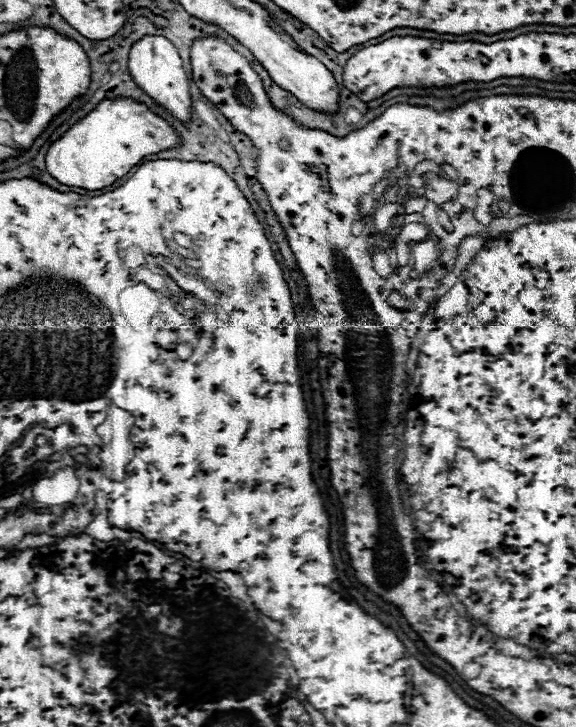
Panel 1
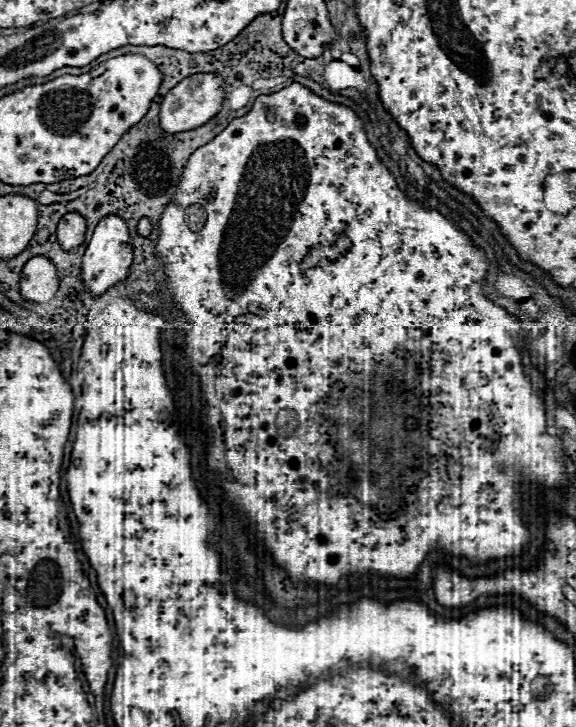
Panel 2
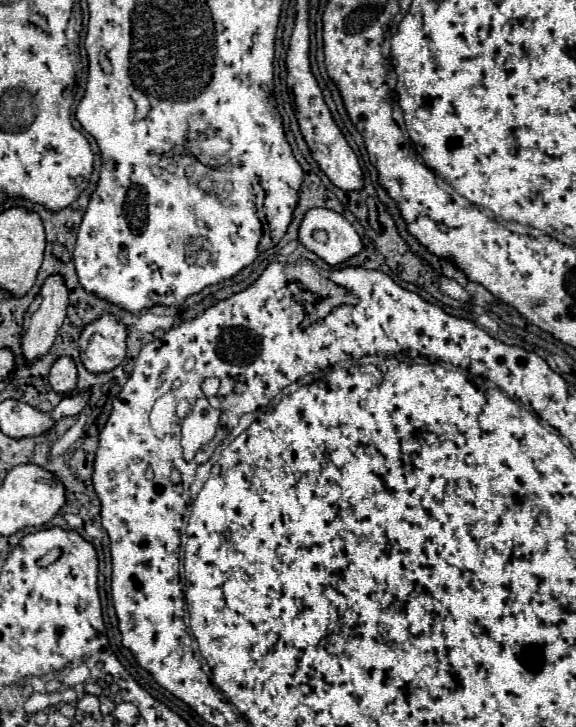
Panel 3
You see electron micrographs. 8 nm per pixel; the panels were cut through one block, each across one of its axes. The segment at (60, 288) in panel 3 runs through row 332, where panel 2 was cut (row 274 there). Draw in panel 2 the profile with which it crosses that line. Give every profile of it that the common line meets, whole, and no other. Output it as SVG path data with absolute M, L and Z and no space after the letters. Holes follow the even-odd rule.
M36 256L28 260L28 264L22 270L22 280L20 280L22 298L28 302L44 304L54 298L56 290L58 290L56 266L44 256Z

